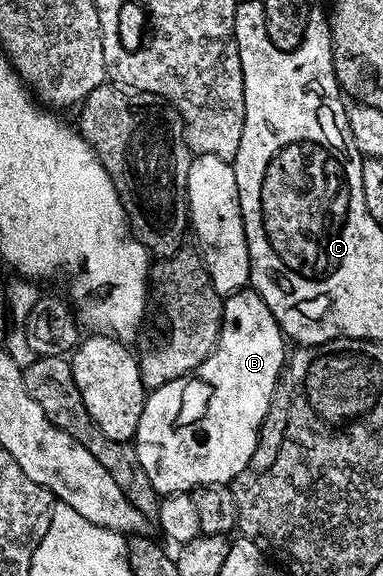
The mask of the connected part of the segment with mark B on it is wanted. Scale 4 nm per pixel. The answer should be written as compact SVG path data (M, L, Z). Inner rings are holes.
M245 287L239 289L237 293L230 293L224 297L222 327L216 340L216 348L212 350L210 356L199 365L195 373L190 373L187 377L179 377L162 387L151 390L144 398L144 410L138 419L134 444L138 451L138 463L142 463L142 468L150 478L150 483L154 483L154 491L158 495L191 493L201 485L228 485L239 473L245 472L251 466L260 424L266 415L266 407L270 407L270 395L274 391L276 381L282 376L283 369L280 368L284 365L284 345L286 346L286 338L280 331L279 323L274 319L274 315L270 315L270 307L266 307L266 303L256 294L255 289Z

